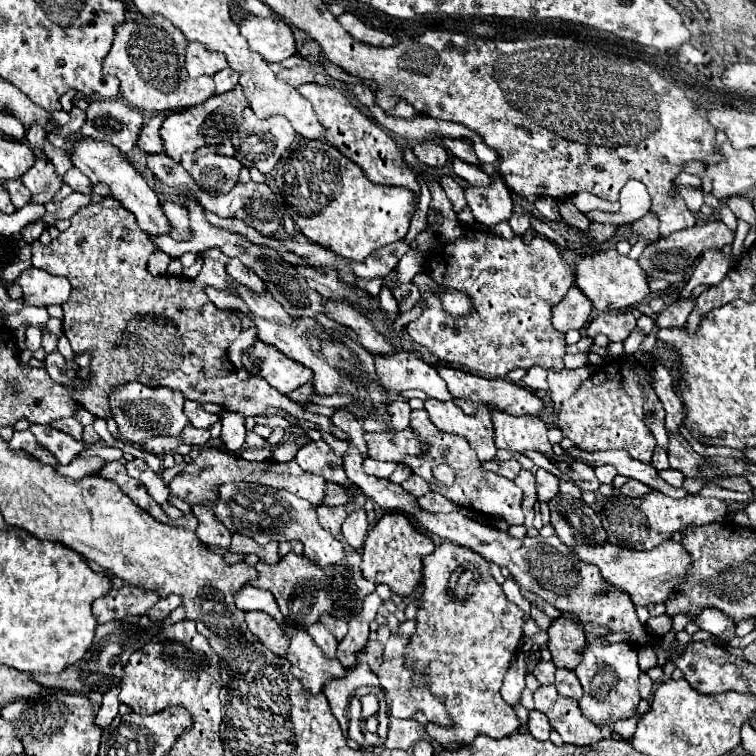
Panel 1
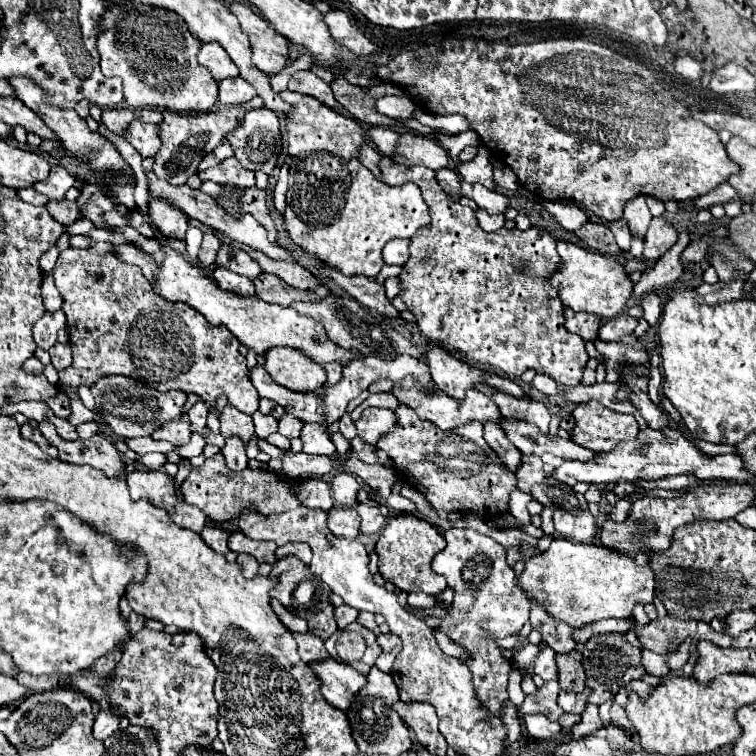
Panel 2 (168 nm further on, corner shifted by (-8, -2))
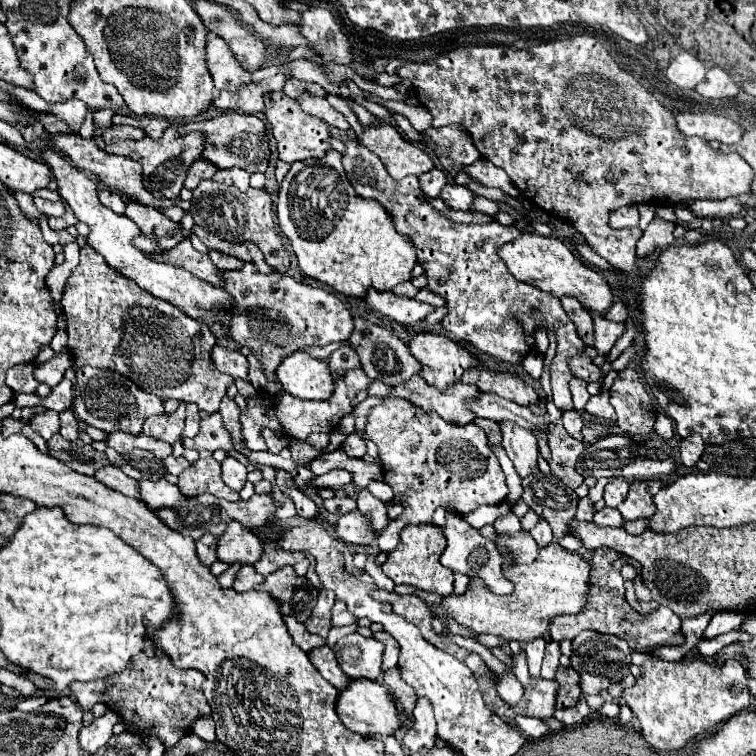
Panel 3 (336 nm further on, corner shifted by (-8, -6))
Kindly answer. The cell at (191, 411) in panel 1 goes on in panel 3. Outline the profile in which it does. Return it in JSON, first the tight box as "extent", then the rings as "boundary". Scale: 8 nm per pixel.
{"extent":[183,404,199,436],"boundary":[[[187,404],[187,416],[185,416],[185,430],[183,436],[197,436],[199,434],[199,408],[197,404]]]}

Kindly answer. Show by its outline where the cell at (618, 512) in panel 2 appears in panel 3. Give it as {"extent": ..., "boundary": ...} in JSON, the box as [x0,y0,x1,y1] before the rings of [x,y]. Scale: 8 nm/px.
{"extent":[617,482,663,522],"boundary":[[[635,482],[629,488],[629,496],[617,506],[617,510],[623,516],[623,522],[639,520],[639,518],[651,518],[655,514],[653,506],[653,494],[663,488],[663,482]]]}

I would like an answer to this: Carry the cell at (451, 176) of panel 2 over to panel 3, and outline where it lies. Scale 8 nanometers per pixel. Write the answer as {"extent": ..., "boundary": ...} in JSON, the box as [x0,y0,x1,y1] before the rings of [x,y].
{"extent":[419,168,447,198],"boundary":[[[433,168],[431,172],[427,174],[421,174],[419,176],[419,182],[421,182],[421,190],[429,196],[429,198],[439,198],[443,186],[447,184],[447,174],[439,168]]]}

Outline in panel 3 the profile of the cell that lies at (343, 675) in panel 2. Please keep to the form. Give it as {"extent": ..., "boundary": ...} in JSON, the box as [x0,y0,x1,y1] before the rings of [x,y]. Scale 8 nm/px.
{"extent":[337,678,399,736],"boundary":[[[353,678],[347,688],[339,690],[337,716],[349,730],[361,736],[387,736],[399,728],[399,714],[393,704],[391,694],[387,692],[387,686],[369,682],[365,678]]]}

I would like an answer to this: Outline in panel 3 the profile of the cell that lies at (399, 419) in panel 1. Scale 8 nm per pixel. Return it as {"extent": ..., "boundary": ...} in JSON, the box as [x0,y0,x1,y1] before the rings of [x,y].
{"extent":[341,432,367,458],"boundary":[[[353,432],[353,434],[349,434],[347,436],[347,440],[343,442],[343,446],[341,446],[349,456],[353,456],[353,458],[361,458],[361,456],[365,456],[365,452],[367,452],[367,446],[365,446],[365,440],[357,434],[357,432]]]}

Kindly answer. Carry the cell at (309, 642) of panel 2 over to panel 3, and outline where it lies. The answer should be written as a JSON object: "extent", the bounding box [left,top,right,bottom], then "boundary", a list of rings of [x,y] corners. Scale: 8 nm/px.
{"extent":[309,644,349,690],"boundary":[[[327,644],[321,646],[321,648],[313,648],[313,650],[309,652],[309,660],[311,660],[313,666],[323,674],[323,678],[329,680],[337,690],[341,690],[341,688],[347,686],[349,678],[347,678],[347,674],[339,668],[339,662],[337,662],[337,658],[335,658],[335,652],[333,652]]]}

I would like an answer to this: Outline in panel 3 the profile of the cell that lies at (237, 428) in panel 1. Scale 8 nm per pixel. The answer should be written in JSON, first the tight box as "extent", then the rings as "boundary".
{"extent":[223,456,247,490],"boundary":[[[227,456],[223,462],[223,482],[233,488],[233,490],[241,490],[247,482],[247,468],[243,462],[239,462],[235,456]]]}

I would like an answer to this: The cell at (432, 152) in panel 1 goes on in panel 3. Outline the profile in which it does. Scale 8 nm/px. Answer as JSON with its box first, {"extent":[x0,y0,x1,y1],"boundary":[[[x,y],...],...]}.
{"extent":[359,124,435,180],"boundary":[[[379,124],[365,128],[359,142],[375,152],[393,180],[401,180],[409,174],[425,174],[435,168],[433,158],[413,142],[407,142],[399,130],[391,124]]]}

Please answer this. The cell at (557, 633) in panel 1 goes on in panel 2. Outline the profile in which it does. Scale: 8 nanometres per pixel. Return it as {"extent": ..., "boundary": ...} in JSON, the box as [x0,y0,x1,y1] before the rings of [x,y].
{"extent":[557,650,585,692],"boundary":[[[577,650],[569,654],[557,654],[557,668],[559,668],[559,686],[569,692],[583,692],[585,690],[585,670],[581,664],[581,654]]]}

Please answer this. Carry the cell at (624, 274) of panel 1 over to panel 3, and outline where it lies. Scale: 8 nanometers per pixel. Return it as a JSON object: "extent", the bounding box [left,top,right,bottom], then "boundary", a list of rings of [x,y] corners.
{"extent":[499,232,613,314],"boundary":[[[525,232],[521,238],[517,238],[517,242],[509,242],[505,246],[501,246],[499,254],[505,260],[509,272],[519,282],[531,284],[557,298],[571,296],[571,298],[579,300],[585,310],[595,312],[595,314],[605,314],[613,306],[613,288],[605,280],[605,276],[599,270],[583,264],[571,252],[571,248],[555,236],[539,236],[539,234]]]}

